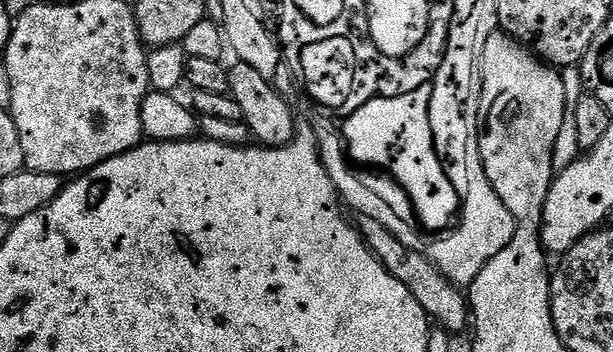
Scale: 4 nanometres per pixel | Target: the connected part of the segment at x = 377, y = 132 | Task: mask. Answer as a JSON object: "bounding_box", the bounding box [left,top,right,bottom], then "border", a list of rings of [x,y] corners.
{"bounding_box":[342,90,454,228],"border":[[[420,90],[406,99],[370,100],[343,121],[342,137],[349,157],[355,163],[358,161],[359,165],[365,166],[369,160],[374,160],[374,164],[394,168],[398,180],[410,188],[410,196],[414,196],[422,220],[426,220],[430,228],[438,228],[438,224],[446,224],[446,216],[454,212],[454,188],[446,184],[446,176],[442,176],[442,168],[438,168],[438,160],[434,160],[434,152],[430,152],[430,132],[426,132],[426,96],[431,96],[430,90]]]}

